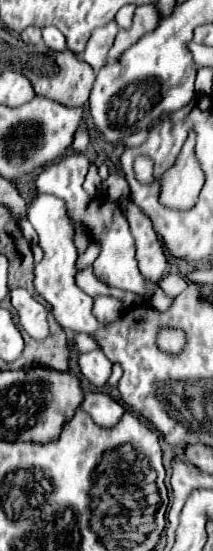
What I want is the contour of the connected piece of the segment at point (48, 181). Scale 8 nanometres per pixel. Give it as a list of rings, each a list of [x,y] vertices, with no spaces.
[[[67,153],[63,159],[57,159],[55,163],[49,163],[45,169],[41,169],[41,173],[37,175],[35,181],[35,189],[39,193],[49,193],[55,195],[59,199],[65,201],[73,221],[79,227],[85,227],[87,235],[91,235],[91,239],[95,243],[101,245],[101,253],[93,263],[95,275],[109,287],[117,287],[123,291],[131,291],[137,295],[147,295],[155,291],[155,283],[147,281],[139,267],[137,267],[137,259],[135,259],[135,241],[133,235],[129,231],[129,223],[125,219],[125,215],[121,213],[119,207],[115,207],[115,203],[111,203],[108,199],[104,199],[102,207],[99,201],[93,201],[89,195],[85,195],[83,191],[83,179],[89,171],[89,159],[83,153]]]

